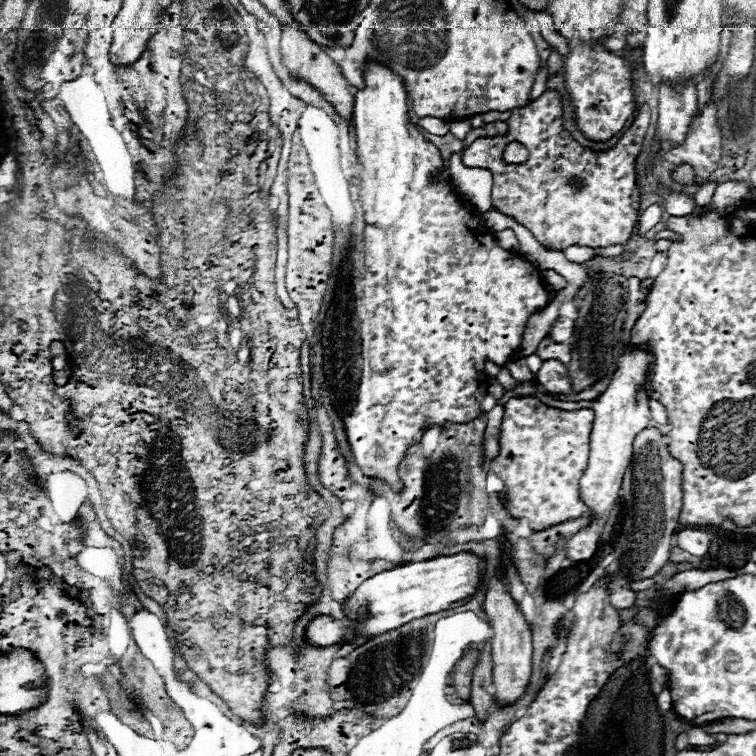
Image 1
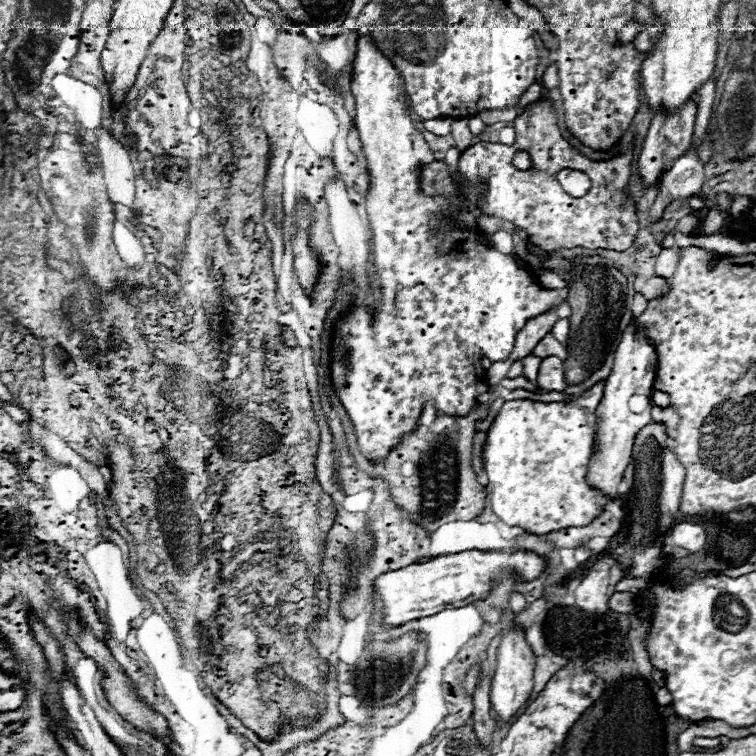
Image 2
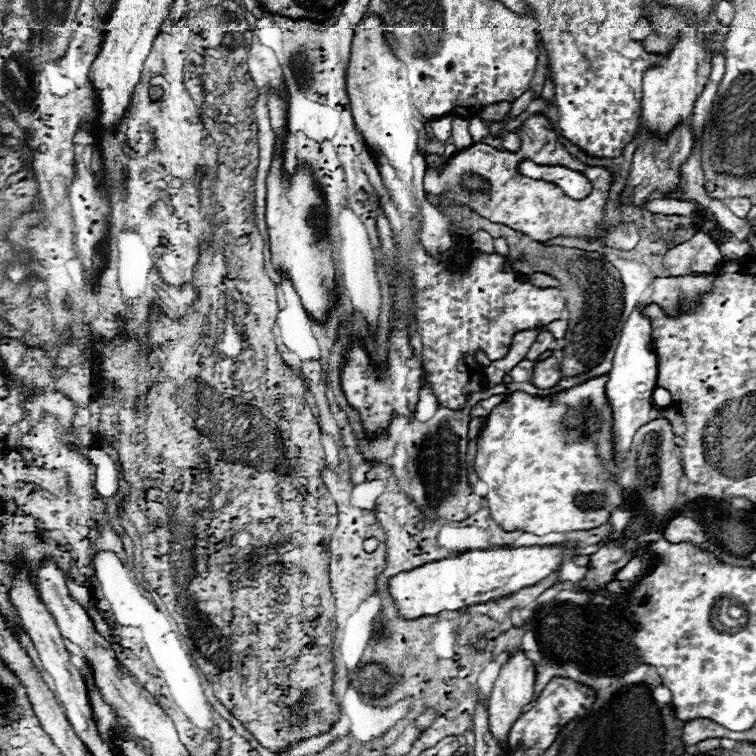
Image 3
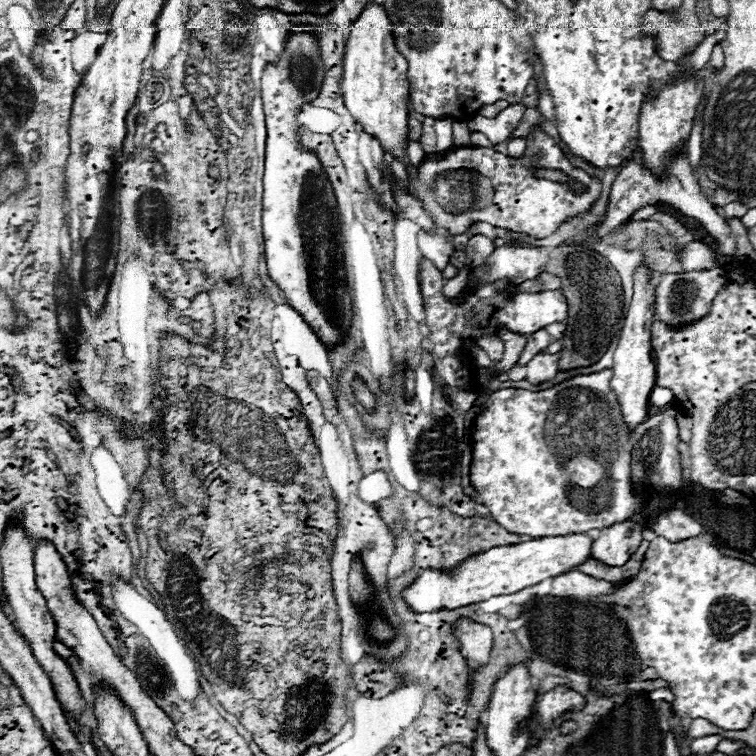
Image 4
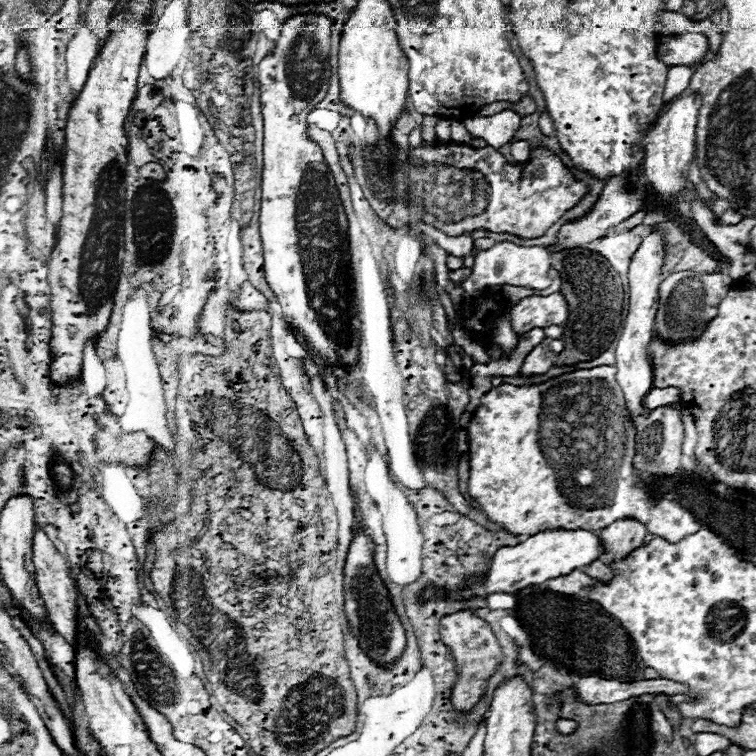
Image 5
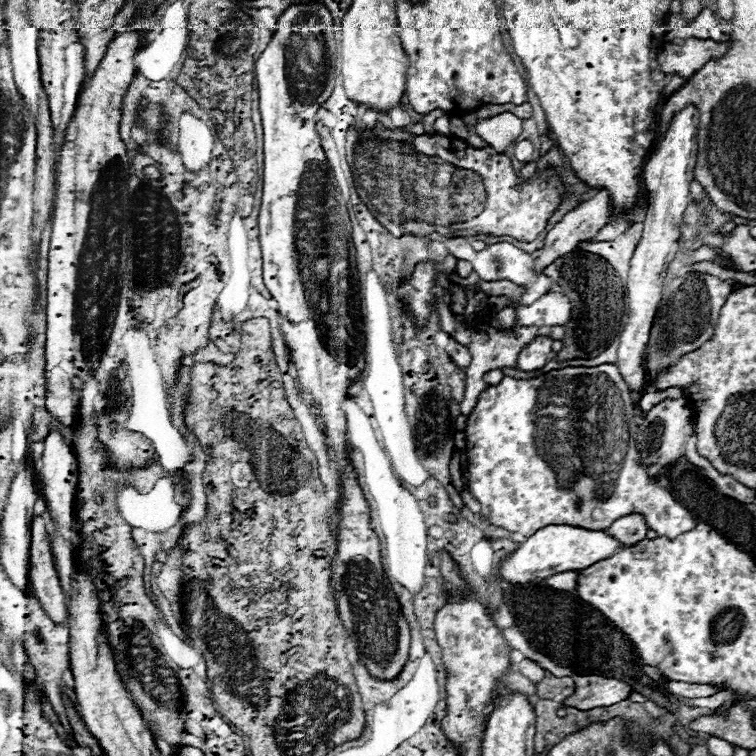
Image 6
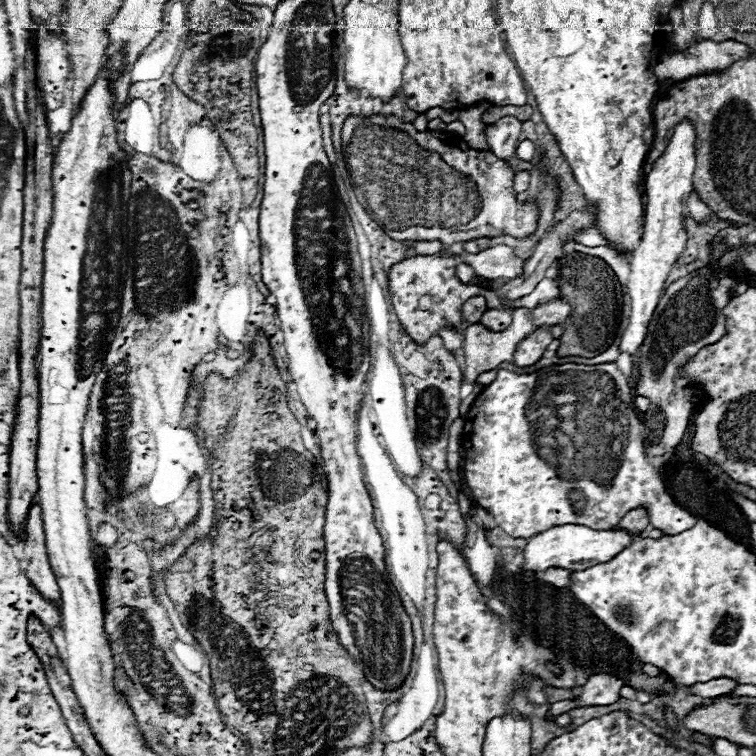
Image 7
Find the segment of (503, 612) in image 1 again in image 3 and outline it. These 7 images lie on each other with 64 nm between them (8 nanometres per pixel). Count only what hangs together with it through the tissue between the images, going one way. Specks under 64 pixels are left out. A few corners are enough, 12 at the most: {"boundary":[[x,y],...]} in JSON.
{"boundary":[[514,652],[488,698],[488,724],[504,752],[512,724],[534,700],[532,660]]}

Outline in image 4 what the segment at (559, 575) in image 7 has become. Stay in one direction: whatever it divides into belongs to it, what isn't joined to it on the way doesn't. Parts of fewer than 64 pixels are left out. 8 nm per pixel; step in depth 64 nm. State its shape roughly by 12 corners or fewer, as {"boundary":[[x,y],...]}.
{"boundary":[[580,570],[552,578],[551,596],[596,596],[614,584]]}

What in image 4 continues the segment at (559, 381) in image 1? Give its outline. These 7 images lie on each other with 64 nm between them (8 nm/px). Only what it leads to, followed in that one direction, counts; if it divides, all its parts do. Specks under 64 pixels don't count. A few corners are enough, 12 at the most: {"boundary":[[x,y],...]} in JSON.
{"boundary":[[540,350],[528,364],[526,380],[540,384],[558,372],[558,354]]}

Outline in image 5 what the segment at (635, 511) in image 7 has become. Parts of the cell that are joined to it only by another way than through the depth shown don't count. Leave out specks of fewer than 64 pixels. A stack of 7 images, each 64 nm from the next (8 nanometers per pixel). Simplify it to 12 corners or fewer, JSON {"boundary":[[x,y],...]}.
{"boundary":[[636,518],[600,530],[604,558],[620,560],[642,544],[648,530]]}

